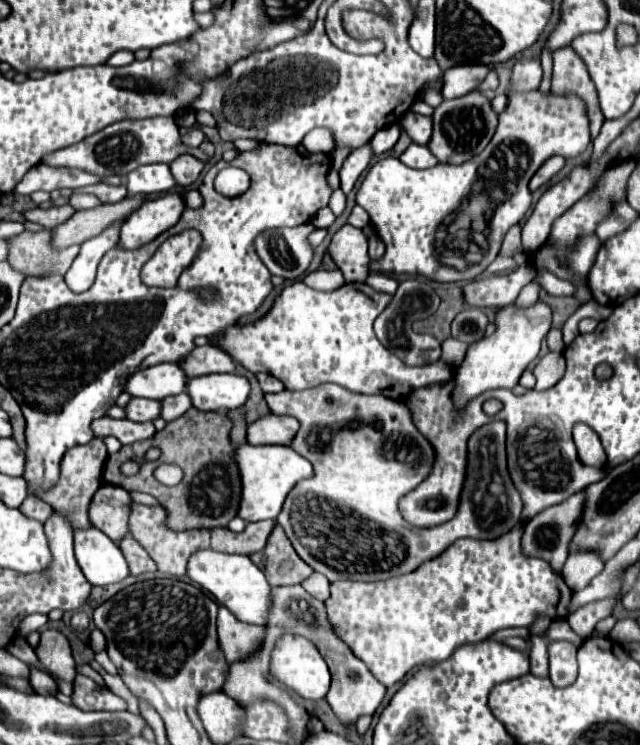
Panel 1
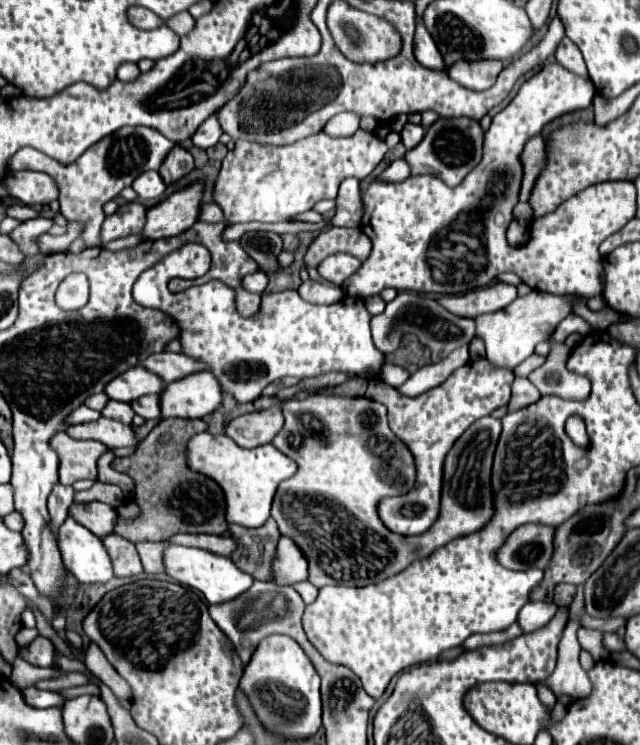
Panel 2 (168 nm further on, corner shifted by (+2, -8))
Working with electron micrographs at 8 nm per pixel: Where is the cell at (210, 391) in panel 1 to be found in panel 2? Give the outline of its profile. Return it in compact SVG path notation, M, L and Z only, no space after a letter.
M201 372L167 384L159 398L165 418L205 418L221 406L223 390L211 372Z

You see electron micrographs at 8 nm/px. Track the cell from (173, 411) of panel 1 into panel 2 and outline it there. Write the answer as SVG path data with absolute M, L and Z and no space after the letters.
M149 394L145 398L139 398L137 402L131 402L133 410L143 416L145 420L161 420L161 404L159 404L159 396L157 394Z

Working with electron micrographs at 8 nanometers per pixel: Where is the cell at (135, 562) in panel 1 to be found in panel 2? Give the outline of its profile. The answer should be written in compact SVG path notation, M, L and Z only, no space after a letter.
M117 534L103 538L103 542L105 542L105 548L109 550L115 576L129 578L129 576L137 576L143 572L143 566L141 566L141 560L139 560L139 554L137 554L133 542L129 542Z

